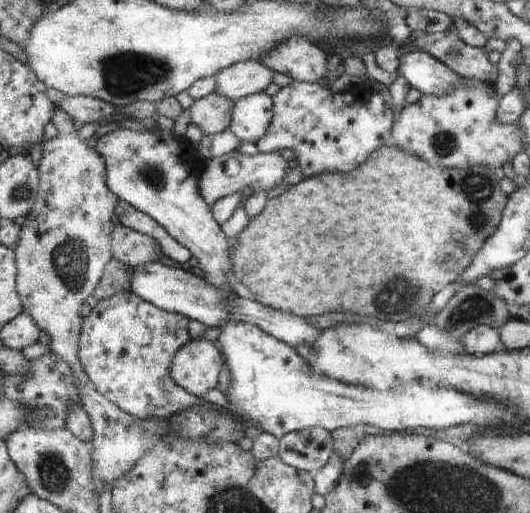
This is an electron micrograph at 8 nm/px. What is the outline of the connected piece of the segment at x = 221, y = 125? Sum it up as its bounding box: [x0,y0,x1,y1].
[189,93,234,138]

